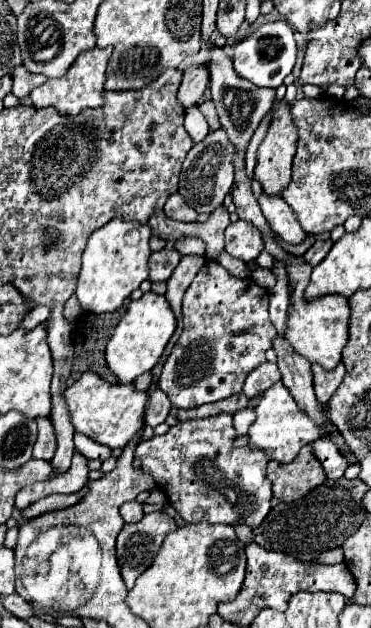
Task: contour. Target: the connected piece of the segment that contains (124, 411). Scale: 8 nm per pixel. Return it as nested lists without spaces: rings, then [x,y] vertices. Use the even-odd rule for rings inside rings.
[[[83,373],[79,381],[63,393],[71,423],[77,433],[87,435],[89,439],[107,445],[111,449],[125,447],[127,441],[143,427],[143,407],[145,407],[145,393],[135,391],[133,385],[111,385],[97,377],[95,373]]]

